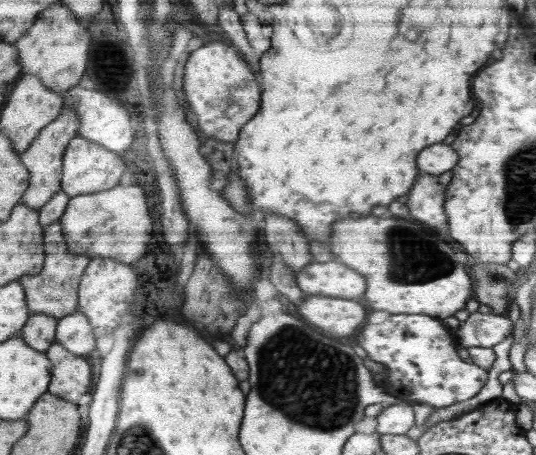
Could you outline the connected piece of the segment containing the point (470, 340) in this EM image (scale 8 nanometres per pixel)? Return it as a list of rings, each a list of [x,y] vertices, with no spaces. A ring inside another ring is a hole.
[[[471,313],[469,318],[463,323],[463,327],[457,327],[453,332],[453,339],[457,341],[457,345],[463,348],[493,348],[497,343],[505,340],[505,337],[509,336],[511,330],[511,323],[507,315],[497,314],[483,314],[483,313]]]

